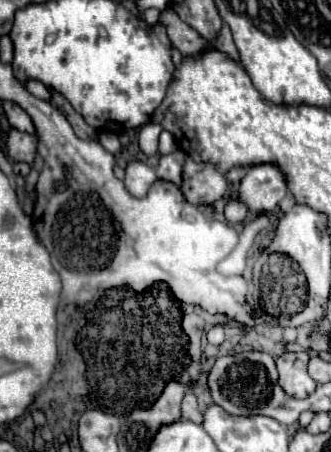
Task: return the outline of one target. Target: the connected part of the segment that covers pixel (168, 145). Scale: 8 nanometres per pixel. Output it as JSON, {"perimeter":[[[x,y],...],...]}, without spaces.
{"perimeter":[[[162,131],[160,135],[160,155],[166,155],[166,153],[172,153],[176,151],[176,141],[174,141],[174,135],[170,131]]]}

